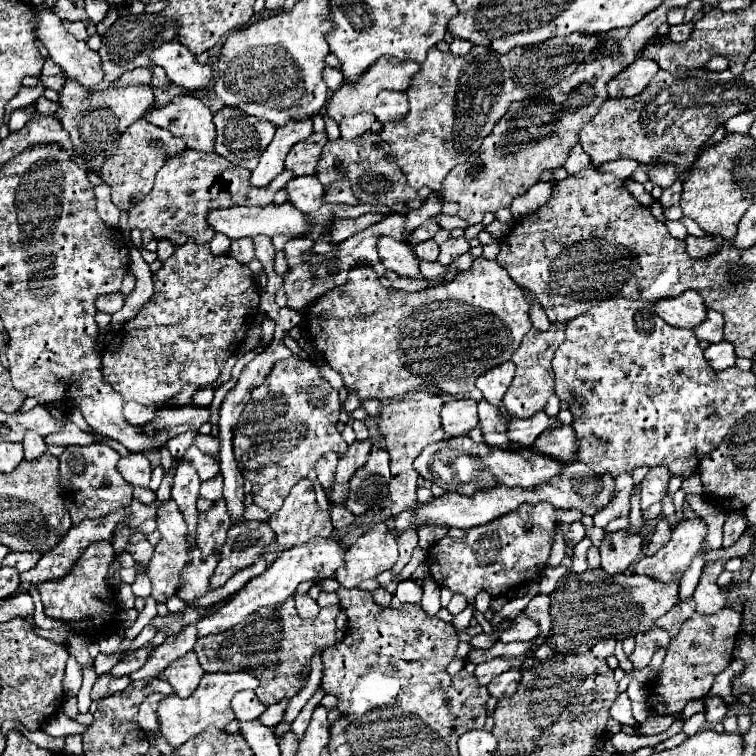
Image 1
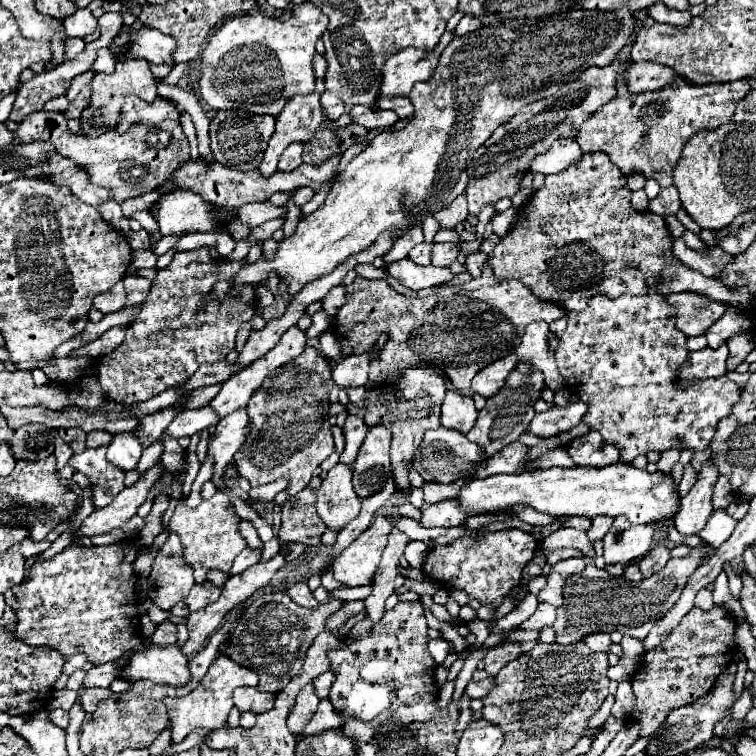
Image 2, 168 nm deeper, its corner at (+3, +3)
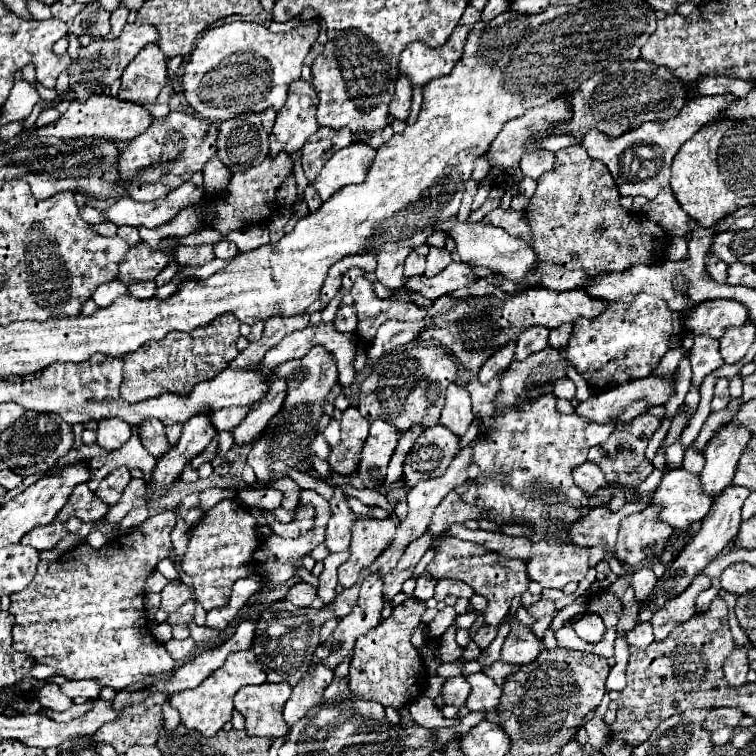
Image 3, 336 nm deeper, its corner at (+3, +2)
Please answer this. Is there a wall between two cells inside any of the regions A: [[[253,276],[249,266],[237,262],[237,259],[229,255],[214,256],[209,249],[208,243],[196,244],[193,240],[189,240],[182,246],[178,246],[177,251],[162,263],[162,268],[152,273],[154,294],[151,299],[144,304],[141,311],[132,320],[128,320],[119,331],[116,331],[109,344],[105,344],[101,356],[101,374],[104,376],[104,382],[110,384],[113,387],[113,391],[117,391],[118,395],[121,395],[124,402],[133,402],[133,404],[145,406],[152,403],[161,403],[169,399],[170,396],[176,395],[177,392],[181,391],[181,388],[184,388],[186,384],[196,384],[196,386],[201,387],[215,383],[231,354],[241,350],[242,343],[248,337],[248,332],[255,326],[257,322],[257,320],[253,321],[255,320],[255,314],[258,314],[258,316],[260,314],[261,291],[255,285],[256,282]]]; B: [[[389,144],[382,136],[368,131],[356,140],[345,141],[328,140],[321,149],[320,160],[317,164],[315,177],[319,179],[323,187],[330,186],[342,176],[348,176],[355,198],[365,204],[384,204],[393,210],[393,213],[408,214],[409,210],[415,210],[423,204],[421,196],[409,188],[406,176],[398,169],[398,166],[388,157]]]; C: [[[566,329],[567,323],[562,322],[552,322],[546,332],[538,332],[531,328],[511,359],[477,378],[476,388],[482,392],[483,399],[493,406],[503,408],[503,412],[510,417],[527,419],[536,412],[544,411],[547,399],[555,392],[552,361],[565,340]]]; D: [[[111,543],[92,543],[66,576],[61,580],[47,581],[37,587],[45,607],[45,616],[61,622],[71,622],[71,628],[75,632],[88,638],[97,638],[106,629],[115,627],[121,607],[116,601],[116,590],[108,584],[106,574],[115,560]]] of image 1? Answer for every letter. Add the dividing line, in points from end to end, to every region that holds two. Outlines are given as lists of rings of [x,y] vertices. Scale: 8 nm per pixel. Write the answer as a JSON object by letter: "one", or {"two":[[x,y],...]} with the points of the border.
{"A":"one","B":"one","C":{"two":[[511,359],[515,370],[502,398],[502,407]]},"D":"one"}

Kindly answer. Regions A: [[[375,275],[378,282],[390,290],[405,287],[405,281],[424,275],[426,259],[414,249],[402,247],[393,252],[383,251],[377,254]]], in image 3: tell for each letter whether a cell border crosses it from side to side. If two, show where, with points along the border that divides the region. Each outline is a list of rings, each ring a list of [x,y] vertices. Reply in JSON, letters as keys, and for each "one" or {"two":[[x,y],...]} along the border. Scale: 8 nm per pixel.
{"A":{"two":[[411,249],[405,257],[402,267],[402,273],[406,279]]}}

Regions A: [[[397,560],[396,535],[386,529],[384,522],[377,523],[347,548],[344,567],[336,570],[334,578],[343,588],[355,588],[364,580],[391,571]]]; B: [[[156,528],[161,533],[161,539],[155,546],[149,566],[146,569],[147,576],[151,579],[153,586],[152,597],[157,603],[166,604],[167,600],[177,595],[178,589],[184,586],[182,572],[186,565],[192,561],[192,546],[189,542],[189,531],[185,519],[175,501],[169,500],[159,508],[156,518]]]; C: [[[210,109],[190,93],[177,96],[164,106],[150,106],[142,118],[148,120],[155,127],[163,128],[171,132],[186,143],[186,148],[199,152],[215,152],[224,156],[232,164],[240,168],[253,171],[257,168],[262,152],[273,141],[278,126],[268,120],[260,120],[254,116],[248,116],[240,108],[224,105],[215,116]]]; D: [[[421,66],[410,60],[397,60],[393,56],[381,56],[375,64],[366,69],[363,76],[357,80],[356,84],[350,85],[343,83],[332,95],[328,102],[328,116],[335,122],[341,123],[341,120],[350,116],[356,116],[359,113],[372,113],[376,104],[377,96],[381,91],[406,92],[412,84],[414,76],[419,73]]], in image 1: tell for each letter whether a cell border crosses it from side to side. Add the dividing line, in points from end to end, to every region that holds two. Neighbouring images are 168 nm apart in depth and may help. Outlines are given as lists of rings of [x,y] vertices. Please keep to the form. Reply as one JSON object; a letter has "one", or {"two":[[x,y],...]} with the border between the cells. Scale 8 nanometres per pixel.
{"A":"one","B":"one","C":{"two":[[214,116],[212,118],[215,131],[214,150]]},"D":"one"}

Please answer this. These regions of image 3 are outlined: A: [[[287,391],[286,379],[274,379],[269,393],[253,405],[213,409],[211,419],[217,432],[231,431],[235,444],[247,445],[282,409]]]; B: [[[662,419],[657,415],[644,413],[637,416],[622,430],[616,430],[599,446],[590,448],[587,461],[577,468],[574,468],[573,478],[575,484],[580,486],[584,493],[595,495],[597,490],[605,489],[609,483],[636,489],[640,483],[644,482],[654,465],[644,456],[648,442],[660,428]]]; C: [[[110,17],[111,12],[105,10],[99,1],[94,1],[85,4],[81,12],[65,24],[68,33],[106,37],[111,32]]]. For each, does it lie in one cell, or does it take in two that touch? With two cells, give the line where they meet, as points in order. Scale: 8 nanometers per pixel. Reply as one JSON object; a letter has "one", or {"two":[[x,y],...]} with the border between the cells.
{"A":{"two":[[253,405],[247,416],[233,431]]},"B":{"two":[[587,461],[593,462],[601,470],[607,484]]},"C":"one"}

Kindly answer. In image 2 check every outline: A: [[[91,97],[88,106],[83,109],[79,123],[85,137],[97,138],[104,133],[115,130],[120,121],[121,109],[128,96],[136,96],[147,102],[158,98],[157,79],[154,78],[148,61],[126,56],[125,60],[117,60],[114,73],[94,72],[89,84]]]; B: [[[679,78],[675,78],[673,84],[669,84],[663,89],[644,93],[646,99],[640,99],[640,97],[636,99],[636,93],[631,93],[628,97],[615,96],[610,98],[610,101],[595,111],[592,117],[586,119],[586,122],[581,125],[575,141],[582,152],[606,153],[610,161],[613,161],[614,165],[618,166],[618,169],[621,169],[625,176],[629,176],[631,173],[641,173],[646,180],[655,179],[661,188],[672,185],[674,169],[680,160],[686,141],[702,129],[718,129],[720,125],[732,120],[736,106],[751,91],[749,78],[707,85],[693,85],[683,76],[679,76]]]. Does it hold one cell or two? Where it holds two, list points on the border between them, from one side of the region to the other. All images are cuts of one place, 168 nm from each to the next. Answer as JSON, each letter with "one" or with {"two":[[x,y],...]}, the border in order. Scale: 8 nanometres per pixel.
{"A":"one","B":"one"}

